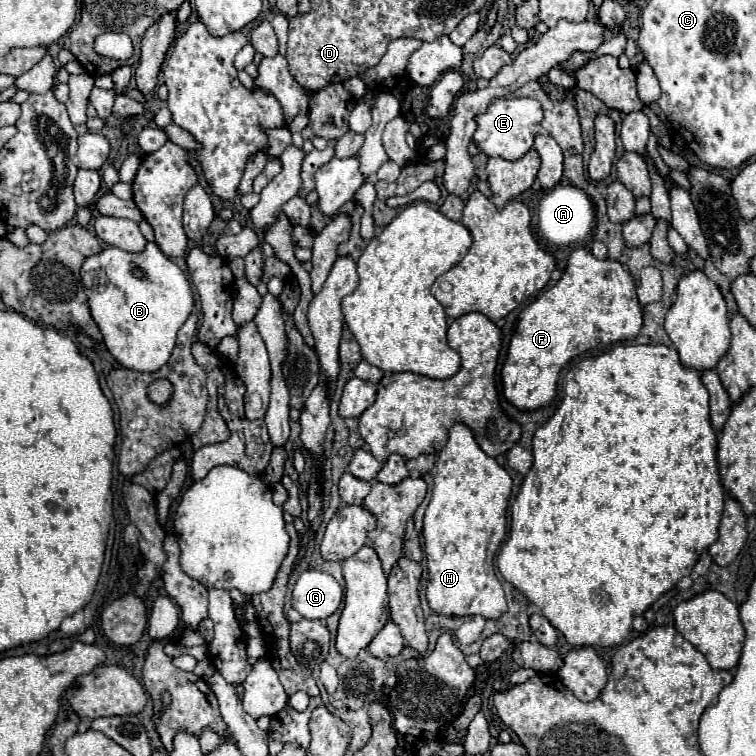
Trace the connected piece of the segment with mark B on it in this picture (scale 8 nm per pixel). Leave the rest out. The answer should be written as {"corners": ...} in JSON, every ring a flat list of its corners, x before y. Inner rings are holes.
{"corners":[[149,242,141,254,133,254,133,252,125,252,115,246,109,246,83,262,81,280,83,280,85,294,89,296,93,320,97,322,103,334,103,342,107,350,113,354,113,358,125,368,131,368,137,372,159,370,171,356,177,330,193,312,193,302,195,302,193,290,187,282,187,276,181,272,181,268,175,262,171,262,153,242]]}

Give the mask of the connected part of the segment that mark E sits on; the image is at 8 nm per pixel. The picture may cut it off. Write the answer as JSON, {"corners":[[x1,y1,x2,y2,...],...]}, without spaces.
{"corners":[[497,98,487,106,487,110,475,116,477,130,473,134,473,142,487,156,501,156,505,160,517,160,525,156,533,146,531,126,543,120,541,104,533,98]]}

